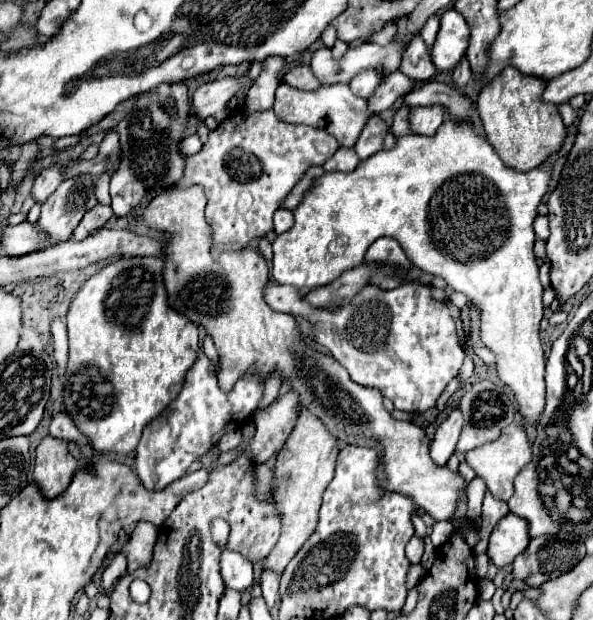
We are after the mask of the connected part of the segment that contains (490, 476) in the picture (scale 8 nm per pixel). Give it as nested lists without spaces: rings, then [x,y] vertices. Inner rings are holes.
[[[511,423],[509,427],[505,427],[499,435],[499,439],[489,441],[481,447],[475,447],[471,451],[465,453],[465,461],[469,463],[469,467],[477,473],[477,477],[481,477],[489,489],[489,493],[499,499],[499,501],[509,501],[513,495],[513,479],[517,475],[517,471],[521,471],[521,467],[525,467],[525,463],[529,463],[529,455],[531,455],[531,443],[527,439],[527,433],[521,425]]]

